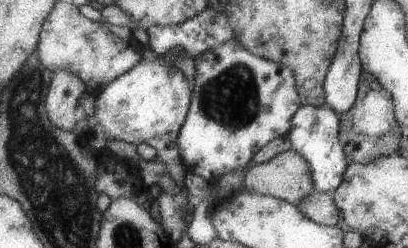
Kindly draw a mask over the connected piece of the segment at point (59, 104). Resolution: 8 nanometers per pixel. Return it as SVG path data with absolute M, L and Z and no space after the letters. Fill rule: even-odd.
M55 68L50 79L46 95L46 117L55 127L67 131L76 122L73 109L77 106L77 98L84 91L84 83L67 68Z

